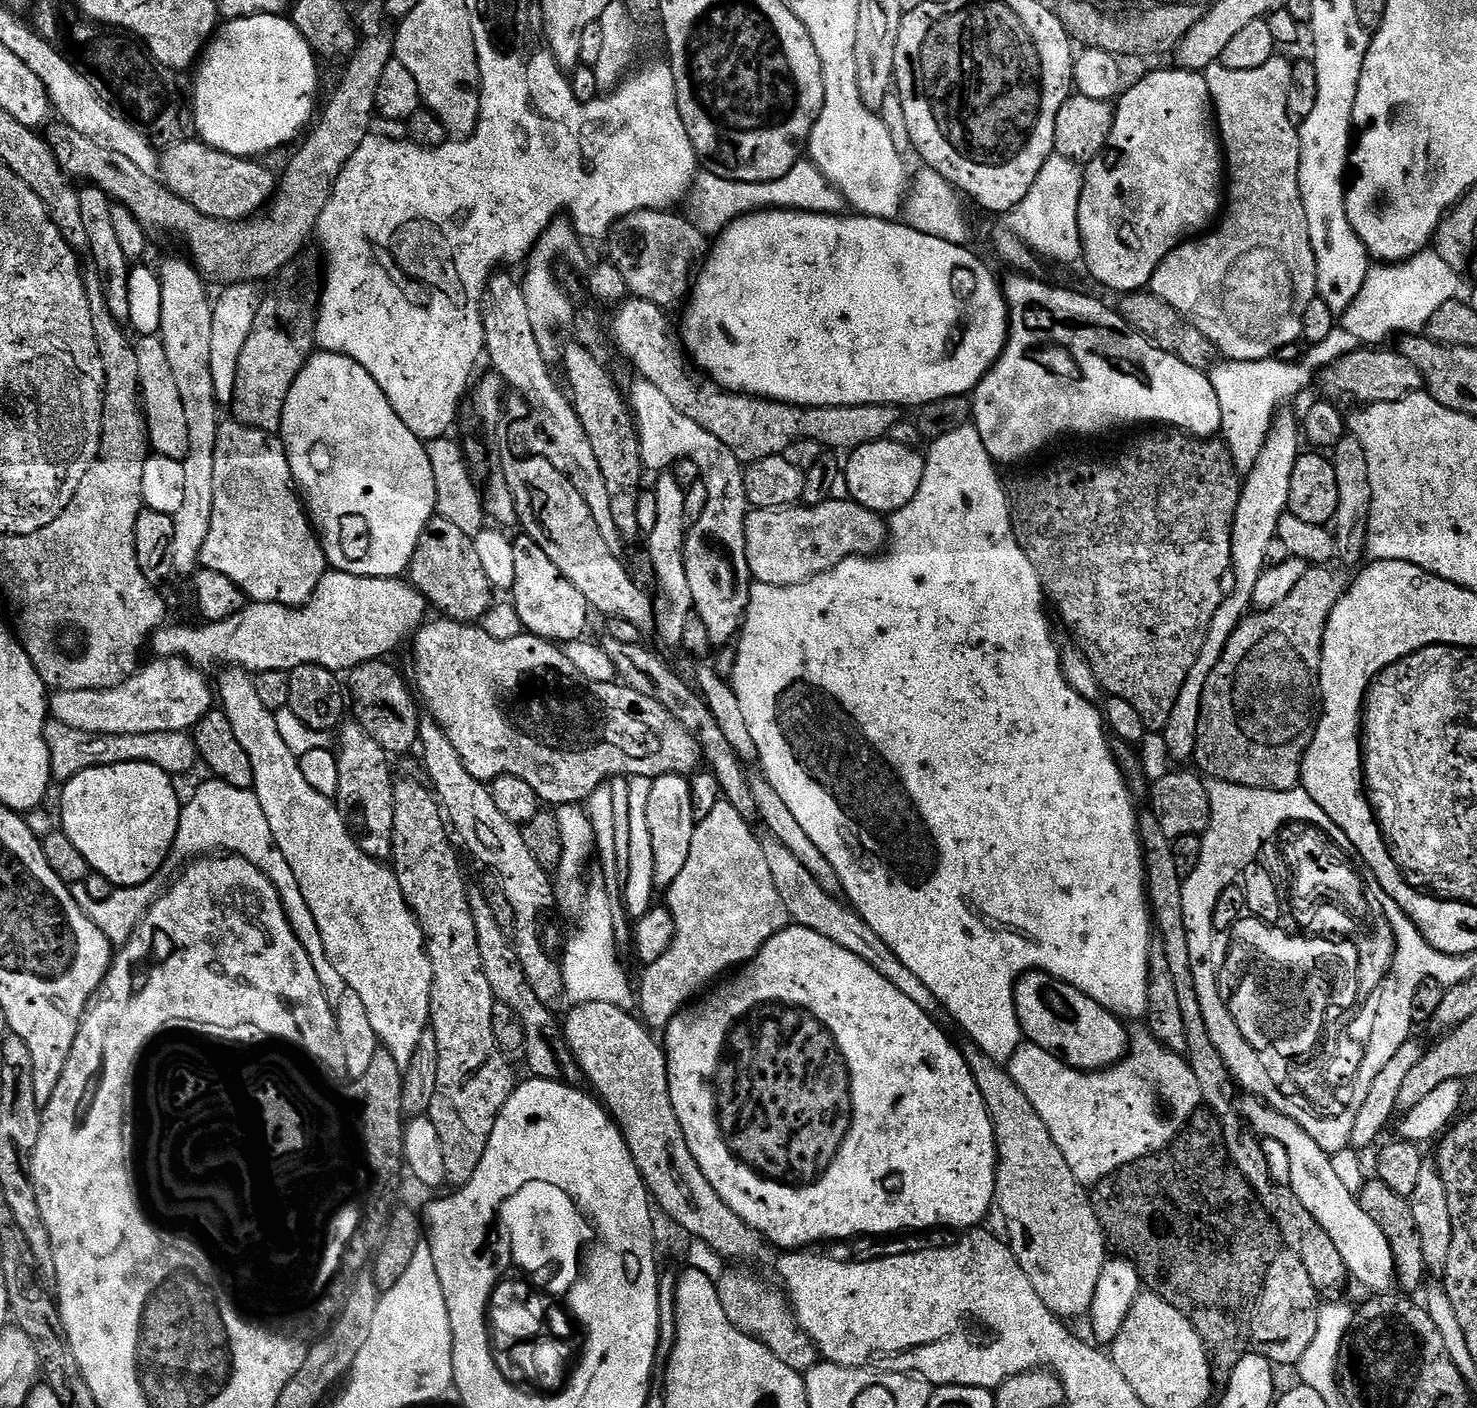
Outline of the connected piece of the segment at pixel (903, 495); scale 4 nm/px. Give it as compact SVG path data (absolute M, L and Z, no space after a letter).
M883 439L861 448L851 449L848 465L842 468L842 484L848 487L847 495L866 510L891 514L906 506L918 494L922 482L925 457L916 453L915 447L895 444L893 440Z

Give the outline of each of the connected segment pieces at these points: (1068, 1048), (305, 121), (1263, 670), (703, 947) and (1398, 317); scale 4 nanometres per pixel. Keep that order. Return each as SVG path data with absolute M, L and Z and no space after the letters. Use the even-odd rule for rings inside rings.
M1033 970L1016 981L1014 991L1021 1033L1042 1050L1062 1057L1071 1068L1098 1072L1119 1064L1129 1055L1130 1032L1125 1021L1082 990L1050 974Z
M261 14L259 16L237 16L229 19L227 22L221 23L211 39L207 41L202 53L202 59L195 69L195 72L197 71L196 93L192 96L192 108L196 111L196 128L200 131L200 133L198 133L199 139L203 141L203 143L209 144L211 148L220 148L226 154L245 158L260 158L263 152L272 152L275 148L280 148L283 144L290 143L291 140L297 139L296 141L299 141L305 129L313 123L314 113L317 111L316 95L320 92L320 72L316 69L316 63L318 63L316 53L313 52L309 44L302 39L296 27L290 22L286 22L283 15Z
M1324 566L1309 567L1302 582L1298 582L1278 606L1257 611L1257 616L1246 615L1234 630L1202 694L1194 763L1205 777L1275 792L1289 792L1300 784L1300 767L1318 723L1318 689L1326 622L1338 599L1336 580L1328 570ZM1236 708L1244 708L1244 728Z
M721 798L714 806L714 810L699 817L698 823L693 827L686 866L682 866L678 878L674 878L674 882L666 889L668 896L666 907L668 913L672 915L676 932L662 958L647 965L643 969L645 972L640 984L638 980L638 1008L640 1004L641 1012L639 1015L649 1029L667 1028L669 1022L685 1005L695 1001L709 985L754 959L764 943L774 938L774 934L789 927L788 912L774 886L770 868L766 864L766 858L763 857L761 841L756 840L748 824L745 816L738 814L734 806L730 806L727 800Z
M1425 250L1418 253L1417 256L1411 256L1408 260L1404 260L1400 264L1377 263L1375 266L1369 267L1366 274L1366 282L1362 282L1362 290L1358 292L1358 298L1354 300L1350 307L1339 317L1338 324L1348 336L1353 336L1356 340L1361 340L1364 346L1380 346L1383 340L1388 340L1391 336L1395 338L1403 337L1405 334L1420 334L1425 331L1430 322L1430 318L1434 318L1434 314L1438 314L1438 310L1442 310L1442 306L1446 306L1446 302L1457 299L1460 288L1461 277L1454 270L1450 270L1450 266L1446 266L1446 262L1442 262L1442 258L1438 258L1438 254L1434 250Z

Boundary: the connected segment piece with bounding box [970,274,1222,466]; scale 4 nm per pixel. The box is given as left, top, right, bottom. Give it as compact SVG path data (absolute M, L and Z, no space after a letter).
M1012 274L1012 277L1007 281L1003 281L1002 287L1004 289L1004 301L1008 304L1008 340L1004 343L1004 353L996 360L996 365L986 373L982 378L982 382L978 382L976 391L971 393L970 403L972 405L972 418L971 423L975 424L978 434L982 434L982 446L986 446L986 450L990 454L990 458L997 465L1003 464L1016 464L1019 460L1028 460L1035 452L1040 452L1043 448L1048 448L1055 442L1059 436L1104 436L1107 432L1112 432L1115 428L1124 428L1127 424L1148 424L1144 426L1167 426L1172 430L1179 430L1188 433L1189 436L1198 436L1201 438L1212 438L1220 432L1222 426L1222 406L1218 406L1218 394L1214 394L1214 386L1212 385L1211 375L1207 371L1195 368L1194 366L1186 366L1186 362L1182 362L1178 358L1174 358L1174 354L1166 354L1158 346L1154 346L1147 338L1140 332L1135 332L1120 315L1119 311L1107 308L1104 304L1099 304L1096 300L1091 300L1088 296L1083 296L1080 292L1071 292L1068 288L1051 288L1048 284L1042 284L1038 280L1028 274Z

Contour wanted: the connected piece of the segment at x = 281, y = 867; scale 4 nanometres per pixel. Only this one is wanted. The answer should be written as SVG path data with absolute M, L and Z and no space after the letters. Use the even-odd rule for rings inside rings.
M208 778L205 784L197 786L196 793L189 800L187 797L186 803L180 810L178 834L172 844L172 856L175 859L184 860L183 862L191 862L208 853L231 854L246 858L246 862L258 866L258 870L262 870L266 874L266 878L270 878L270 882L274 882L282 906L288 915L288 924L294 930L298 942L302 942L306 954L310 954L310 962L314 962L314 970L322 982L324 993L333 1002L342 998L345 989L342 974L338 974L338 970L334 970L330 958L326 958L326 946L322 946L322 934L318 934L318 922L314 922L314 914L310 914L310 906L306 906L306 898L302 898L302 890L298 887L298 878L294 878L294 870L290 870L290 862L286 862L286 858L282 858L282 850L278 850L278 846L274 842L274 834L270 834L270 822L266 822L266 813L262 810L262 802L258 802L252 788L230 786L224 780Z

